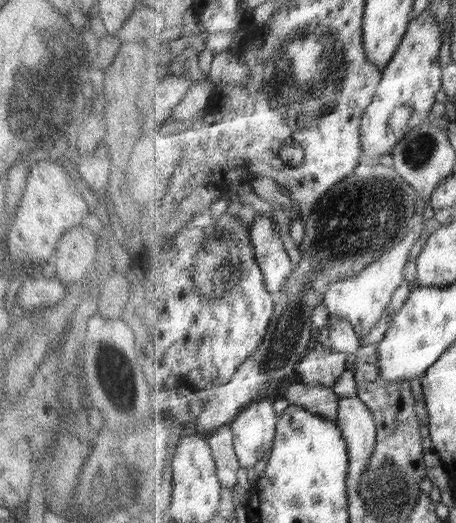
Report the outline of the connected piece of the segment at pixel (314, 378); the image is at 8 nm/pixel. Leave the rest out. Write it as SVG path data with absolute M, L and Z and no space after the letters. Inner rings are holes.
M320 346L310 348L296 368L301 382L326 388L333 388L346 371L346 354Z

